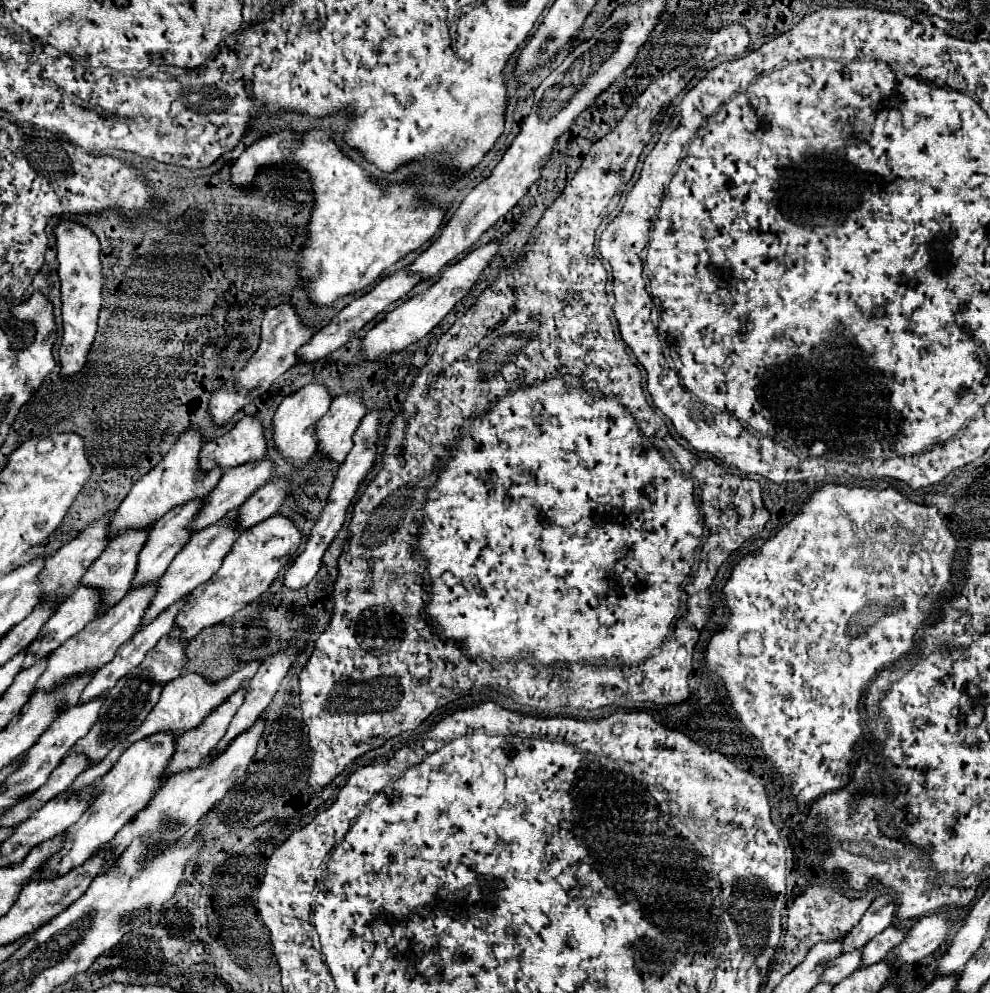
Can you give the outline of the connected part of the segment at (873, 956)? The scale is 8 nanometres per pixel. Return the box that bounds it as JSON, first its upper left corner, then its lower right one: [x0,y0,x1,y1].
[860,926,906,968]

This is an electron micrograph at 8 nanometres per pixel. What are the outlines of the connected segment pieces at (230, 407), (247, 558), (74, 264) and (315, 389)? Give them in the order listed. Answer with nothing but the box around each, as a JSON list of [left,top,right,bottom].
[[208,304,314,426],[174,514,302,640],[56,222,102,378],[272,384,330,468]]

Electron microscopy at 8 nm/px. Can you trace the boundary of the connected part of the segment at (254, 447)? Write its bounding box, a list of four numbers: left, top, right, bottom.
[198,416,266,472]

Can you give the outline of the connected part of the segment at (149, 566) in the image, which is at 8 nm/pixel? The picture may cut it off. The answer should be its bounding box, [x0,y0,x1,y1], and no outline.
[132,500,202,586]

